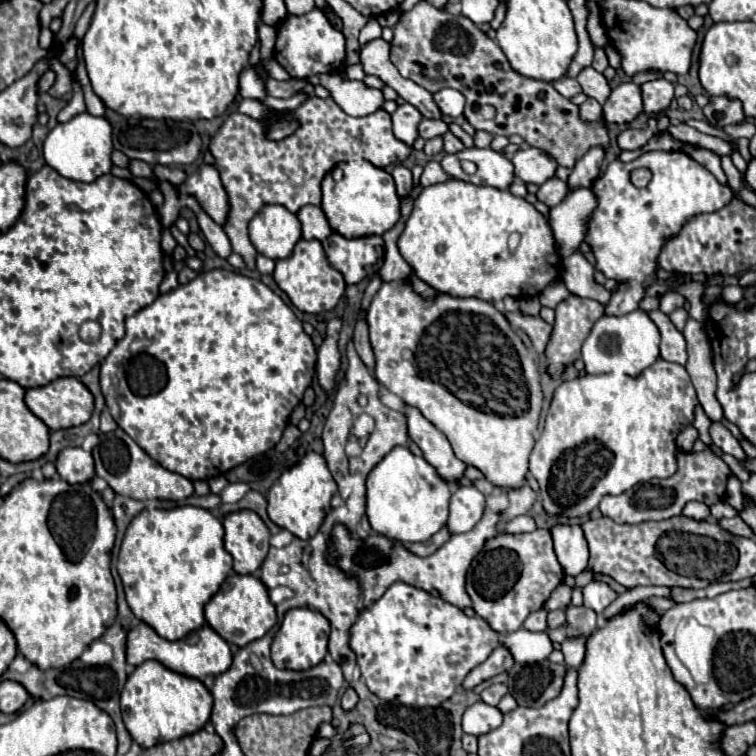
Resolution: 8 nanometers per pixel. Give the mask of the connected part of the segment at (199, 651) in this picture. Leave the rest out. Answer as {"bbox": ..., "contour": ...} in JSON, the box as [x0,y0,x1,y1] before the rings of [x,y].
{"bbox":[127,623,233,681],"contour":[[[139,623],[127,635],[127,663],[129,665],[141,665],[147,659],[155,659],[175,673],[203,681],[207,675],[215,677],[215,675],[221,675],[223,671],[227,671],[231,667],[233,655],[231,655],[229,643],[225,639],[221,639],[209,625],[205,625],[203,629],[197,631],[195,643],[189,643],[187,639],[167,641],[167,639],[159,637],[155,633],[155,629],[151,629],[147,623]]]}

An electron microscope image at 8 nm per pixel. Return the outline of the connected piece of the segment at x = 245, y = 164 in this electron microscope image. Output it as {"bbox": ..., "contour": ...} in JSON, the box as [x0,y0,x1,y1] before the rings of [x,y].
{"bbox":[209,97,413,271],"contour":[[[309,97],[293,115],[299,119],[299,129],[281,141],[267,141],[263,137],[263,123],[241,113],[231,113],[209,145],[231,205],[223,229],[231,241],[233,253],[241,255],[251,271],[255,269],[257,251],[247,239],[247,225],[263,205],[277,203],[297,213],[303,205],[321,203],[321,181],[337,163],[365,159],[385,169],[387,165],[405,161],[413,151],[409,145],[395,139],[391,115],[383,109],[367,117],[351,117],[343,113],[331,97]]]}

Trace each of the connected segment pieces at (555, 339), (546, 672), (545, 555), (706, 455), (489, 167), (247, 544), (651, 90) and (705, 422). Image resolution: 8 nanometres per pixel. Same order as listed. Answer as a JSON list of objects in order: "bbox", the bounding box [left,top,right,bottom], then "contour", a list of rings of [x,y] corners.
[{"bbox":[545,295,603,379],"contour":[[[569,295],[567,299],[563,299],[557,307],[555,307],[555,323],[553,323],[553,333],[551,339],[547,343],[547,351],[545,351],[545,363],[547,363],[547,373],[553,379],[559,379],[565,371],[567,365],[575,363],[581,355],[581,345],[585,341],[585,337],[589,335],[593,323],[603,317],[603,305],[599,301],[593,299],[583,299],[577,295]]]},{"bbox":[507,661,565,707],"contour":[[[541,661],[541,663],[515,663],[509,671],[507,687],[519,705],[541,707],[555,699],[563,687],[565,667]]]},{"bbox":[467,529,565,633],"contour":[[[535,529],[531,533],[501,533],[489,539],[483,553],[477,557],[467,593],[473,601],[473,609],[483,617],[497,633],[513,633],[523,627],[529,613],[541,609],[551,591],[563,581],[565,573],[553,551],[553,539],[547,529]]]},{"bbox":[599,449,729,523],"contour":[[[705,449],[701,453],[693,451],[679,451],[677,455],[677,471],[675,475],[667,479],[651,479],[647,483],[637,483],[635,487],[627,489],[625,493],[617,497],[603,497],[599,509],[605,517],[613,519],[615,523],[643,523],[643,521],[661,521],[675,515],[681,515],[683,507],[689,501],[701,501],[705,505],[713,505],[725,499],[727,491],[727,475],[729,475],[727,463],[717,457],[711,449]]]},{"bbox":[441,149,513,189],"contour":[[[465,149],[459,151],[455,155],[445,155],[441,159],[441,167],[453,177],[453,157],[463,157],[469,159],[473,163],[477,163],[477,173],[475,175],[465,175],[463,171],[457,169],[457,179],[475,183],[475,185],[489,185],[495,189],[509,189],[509,185],[513,183],[513,163],[503,155],[497,153],[493,149]]]},{"bbox":[223,511,271,575],"contour":[[[233,511],[233,513],[225,515],[223,527],[225,527],[225,549],[233,557],[233,569],[239,575],[257,573],[269,551],[271,533],[269,533],[267,525],[259,519],[259,515],[255,515],[255,511]]]},{"bbox":[641,79,673,113],"contour":[[[657,79],[657,81],[649,81],[645,85],[641,85],[643,89],[643,107],[645,113],[661,113],[669,107],[669,103],[673,101],[673,85],[665,79]]]},{"bbox":[693,407,711,445],"contour":[[[695,407],[695,419],[693,419],[693,427],[699,431],[699,437],[705,445],[711,445],[711,437],[709,437],[709,425],[711,425],[711,419],[707,419],[703,407]]]}]

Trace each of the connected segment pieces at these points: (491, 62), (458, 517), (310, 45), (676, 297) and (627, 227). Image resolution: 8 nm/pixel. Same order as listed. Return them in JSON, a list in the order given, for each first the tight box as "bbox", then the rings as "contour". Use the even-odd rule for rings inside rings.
[{"bbox":[391,1,609,169],"contour":[[[419,1],[411,11],[399,17],[399,23],[393,27],[393,41],[391,41],[391,63],[397,71],[405,77],[415,81],[417,85],[425,87],[427,91],[435,93],[441,87],[457,89],[465,95],[465,119],[477,129],[487,131],[491,135],[521,135],[531,147],[537,147],[551,155],[557,165],[573,169],[573,165],[591,149],[591,147],[609,147],[607,127],[601,123],[583,123],[579,119],[579,107],[573,105],[569,99],[559,95],[551,83],[527,79],[511,69],[507,57],[499,49],[499,45],[489,39],[479,25],[471,23],[471,19],[463,15],[453,15],[449,11],[441,11],[431,7],[429,1]]]},{"bbox":[447,487,485,535],"contour":[[[457,487],[449,501],[447,529],[451,535],[471,531],[485,511],[485,497],[475,487]]]},{"bbox":[275,9,345,77],"contour":[[[313,9],[307,15],[287,15],[277,27],[275,59],[291,77],[311,77],[319,73],[341,73],[345,59],[345,37],[337,31],[321,9]]]},{"bbox":[659,291,685,315],"contour":[[[669,291],[669,293],[665,293],[665,295],[661,297],[659,309],[669,315],[669,313],[675,311],[677,307],[683,307],[683,303],[685,303],[685,297],[683,297],[683,295],[679,295],[679,293],[675,293],[675,291]]]},{"bbox":[585,151,733,315],"contour":[[[649,151],[649,153],[637,157],[631,163],[623,163],[623,161],[615,159],[613,163],[609,163],[605,175],[599,177],[593,183],[593,193],[599,199],[599,207],[593,213],[593,219],[591,219],[589,233],[587,233],[585,241],[591,245],[593,255],[597,259],[595,269],[603,271],[605,277],[619,281],[617,291],[611,293],[611,299],[605,305],[605,315],[625,315],[625,313],[635,311],[639,307],[639,301],[645,295],[645,287],[655,281],[655,269],[657,269],[655,259],[657,259],[657,255],[659,255],[665,239],[669,239],[671,235],[675,235],[691,217],[695,217],[699,213],[719,211],[733,197],[733,191],[729,187],[723,187],[713,177],[711,171],[707,171],[703,165],[699,165],[697,161],[693,161],[683,151]],[[637,167],[647,167],[653,173],[653,179],[649,181],[649,185],[645,189],[637,189],[629,181],[629,173],[633,169],[637,169]]]}]

